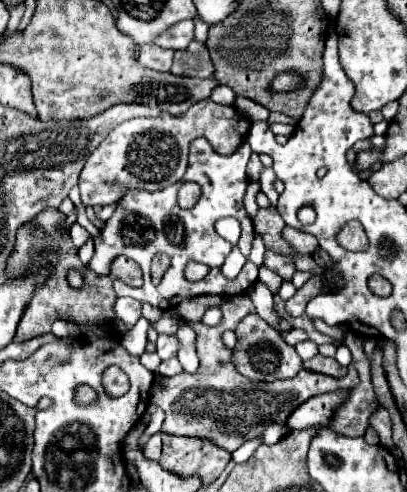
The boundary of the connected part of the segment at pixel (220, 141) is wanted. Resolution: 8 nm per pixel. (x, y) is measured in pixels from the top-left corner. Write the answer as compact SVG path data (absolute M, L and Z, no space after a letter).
M202 100L188 112L172 116L162 112L156 118L132 118L116 126L104 142L90 154L80 174L80 198L84 206L114 204L126 188L138 190L162 190L174 182L180 182L186 170L188 146L194 138L206 138L220 154L230 154L246 140L248 122L238 116L232 106L220 106L216 102Z

